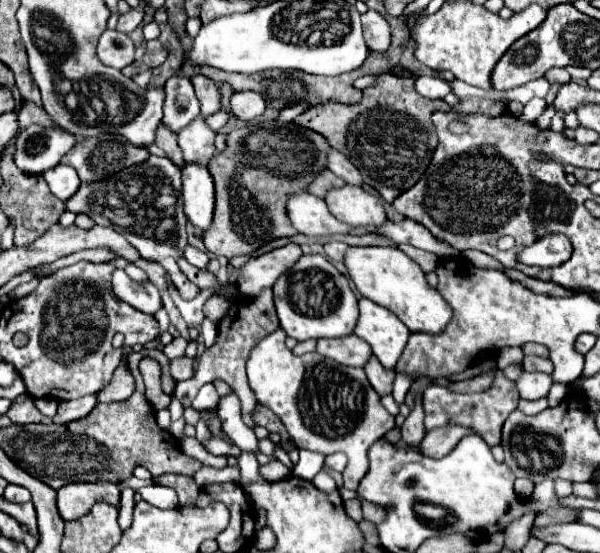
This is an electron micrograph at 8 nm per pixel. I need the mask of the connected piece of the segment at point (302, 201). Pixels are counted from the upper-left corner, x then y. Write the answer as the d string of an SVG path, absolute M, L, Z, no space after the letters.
M292 193L286 203L286 213L292 227L304 235L336 235L336 233L356 233L350 225L336 221L324 199L310 193Z

